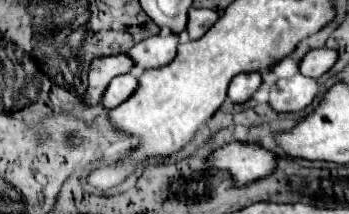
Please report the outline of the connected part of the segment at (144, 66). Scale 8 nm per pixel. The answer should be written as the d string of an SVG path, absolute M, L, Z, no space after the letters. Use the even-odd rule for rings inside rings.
M159 34L151 36L139 44L135 44L125 54L133 60L133 72L141 74L151 68L163 68L165 64L171 64L175 58L179 36L175 34Z

